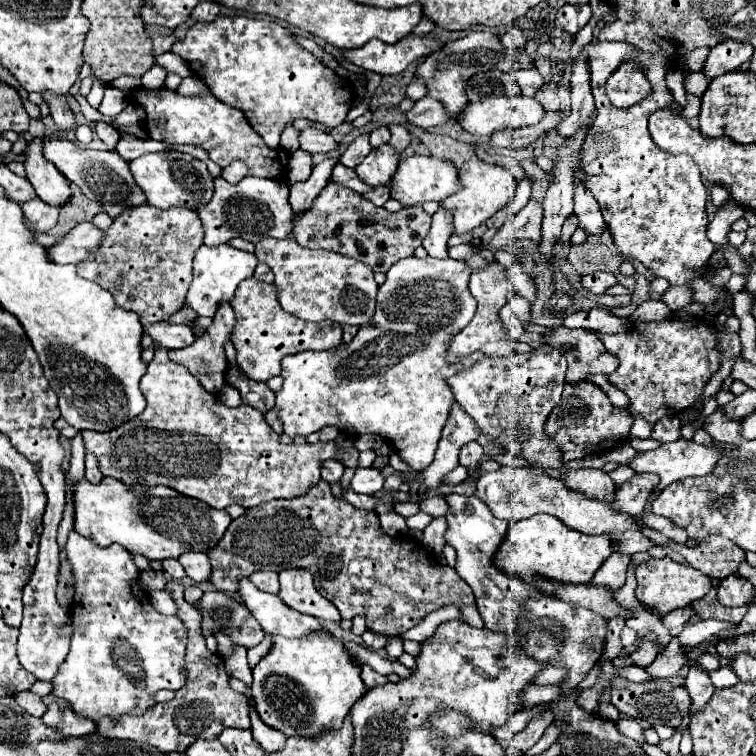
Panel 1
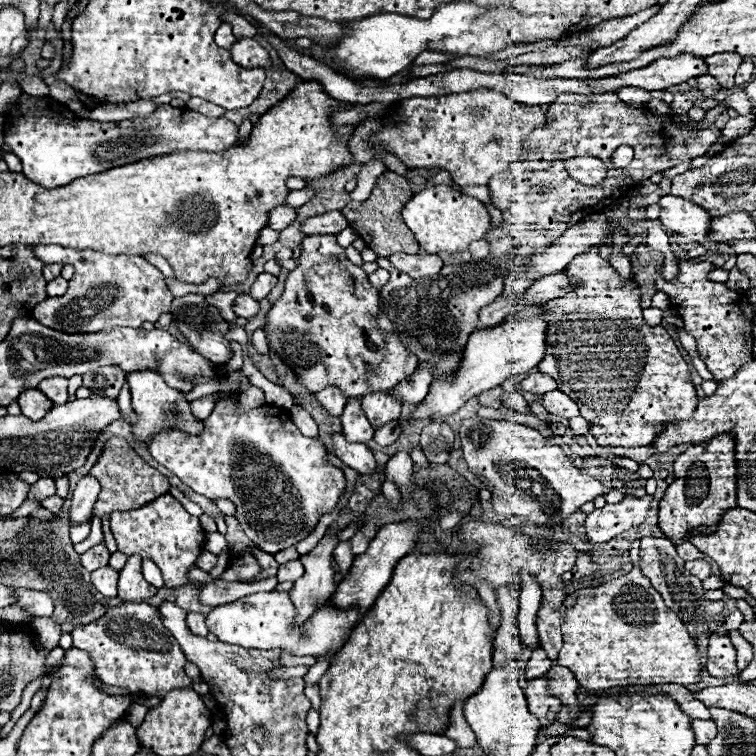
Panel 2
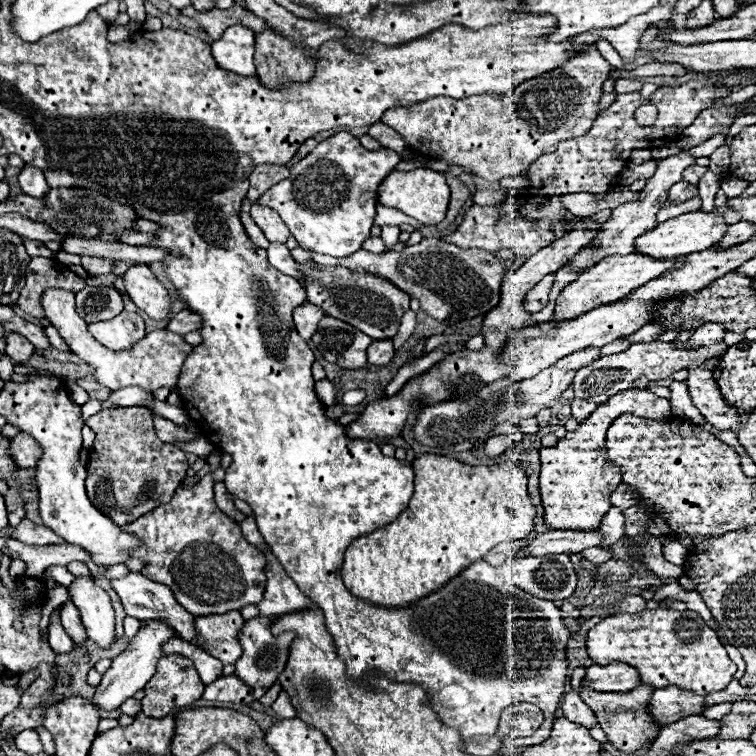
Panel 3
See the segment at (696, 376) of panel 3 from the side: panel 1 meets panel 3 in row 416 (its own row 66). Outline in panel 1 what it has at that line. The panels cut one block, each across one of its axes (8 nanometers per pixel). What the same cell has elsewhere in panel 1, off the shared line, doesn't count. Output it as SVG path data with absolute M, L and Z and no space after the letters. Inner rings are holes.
M724 40L716 48L710 50L704 72L706 76L722 76L738 70L744 62L748 62L754 54L754 48L740 40Z

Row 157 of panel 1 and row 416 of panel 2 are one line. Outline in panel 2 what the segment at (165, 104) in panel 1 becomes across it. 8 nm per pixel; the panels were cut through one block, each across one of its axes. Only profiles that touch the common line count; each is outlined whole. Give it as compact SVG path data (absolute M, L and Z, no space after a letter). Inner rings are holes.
M216 392L212 414L198 436L164 430L148 444L150 454L194 492L216 500L228 498L238 508L246 536L264 552L276 554L304 540L344 492L344 472L326 462L324 442L306 438L292 424L288 410L260 406L238 412L238 394Z

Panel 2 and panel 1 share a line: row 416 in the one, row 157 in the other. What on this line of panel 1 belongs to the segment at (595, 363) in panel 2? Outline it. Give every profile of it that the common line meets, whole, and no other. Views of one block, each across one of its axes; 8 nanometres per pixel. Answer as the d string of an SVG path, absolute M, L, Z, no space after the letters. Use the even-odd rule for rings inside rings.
M588 42L582 46L582 54L586 56L588 68L590 68L590 86L592 86L592 96L596 100L598 116L594 118L594 124L588 128L586 138L584 138L584 170L588 172L586 178L586 188L594 194L594 198L600 204L604 222L614 236L616 248L624 254L628 260L638 260L642 262L654 276L666 278L672 286L674 284L692 284L694 290L694 300L708 304L710 314L716 314L720 308L714 304L720 296L726 294L724 288L714 288L710 286L702 276L708 270L708 258L714 252L714 244L706 238L706 226L708 226L708 216L706 216L706 186L700 180L700 170L696 168L696 162L688 156L672 156L652 142L648 134L648 116L654 114L658 108L664 108L668 104L674 106L676 112L682 112L678 104L674 104L674 98L670 90L666 88L664 76L668 72L668 56L648 56L644 64L648 64L648 80L652 80L652 94L644 98L642 102L630 106L630 108L616 108L608 102L604 96L604 80L616 70L616 64L624 60L624 52L628 52L628 44L620 42Z

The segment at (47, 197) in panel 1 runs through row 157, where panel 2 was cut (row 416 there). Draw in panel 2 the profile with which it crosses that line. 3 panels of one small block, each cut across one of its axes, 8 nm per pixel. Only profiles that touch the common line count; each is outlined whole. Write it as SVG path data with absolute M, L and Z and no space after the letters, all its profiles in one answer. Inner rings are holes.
M32 388L32 390L24 390L20 396L18 396L18 404L22 408L22 414L28 416L30 420L42 420L50 408L54 406L40 390Z

